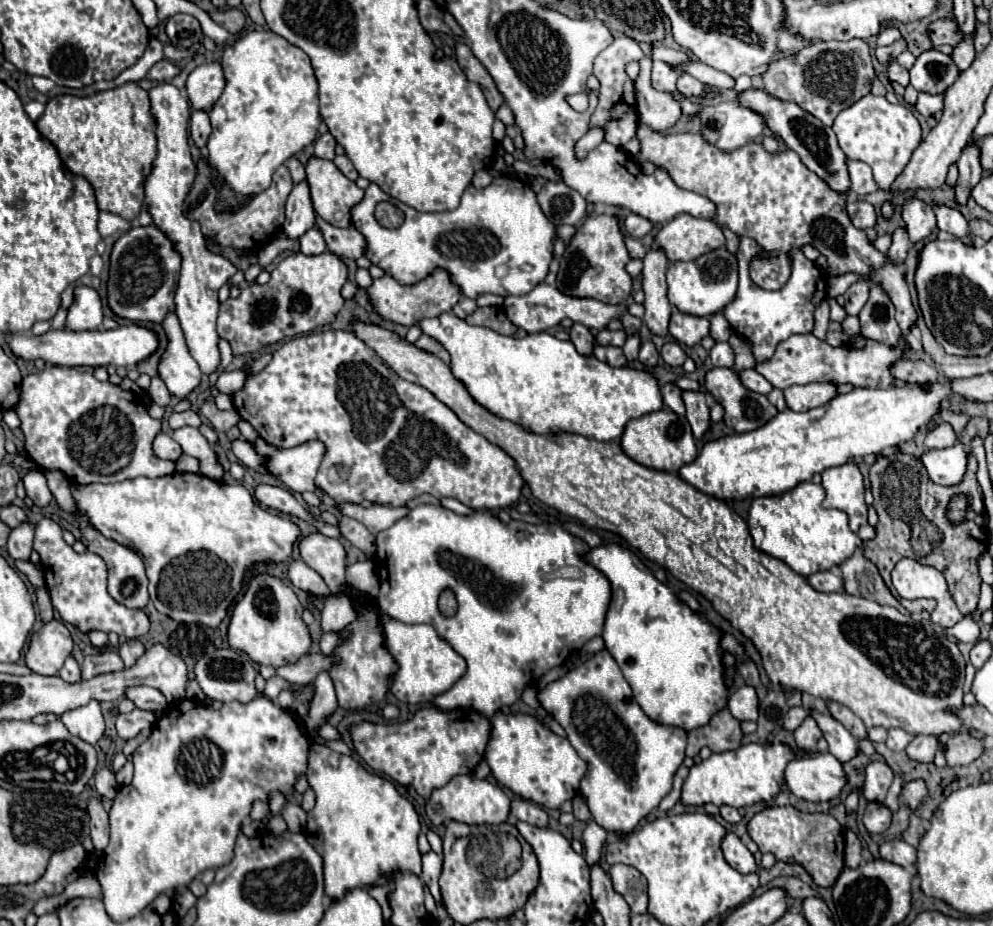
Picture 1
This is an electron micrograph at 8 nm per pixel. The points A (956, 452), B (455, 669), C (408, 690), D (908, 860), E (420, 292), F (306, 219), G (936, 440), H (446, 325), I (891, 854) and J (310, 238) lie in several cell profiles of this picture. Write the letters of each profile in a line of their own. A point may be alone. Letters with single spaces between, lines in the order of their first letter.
A
B C
D I
E
F
G
H
J

